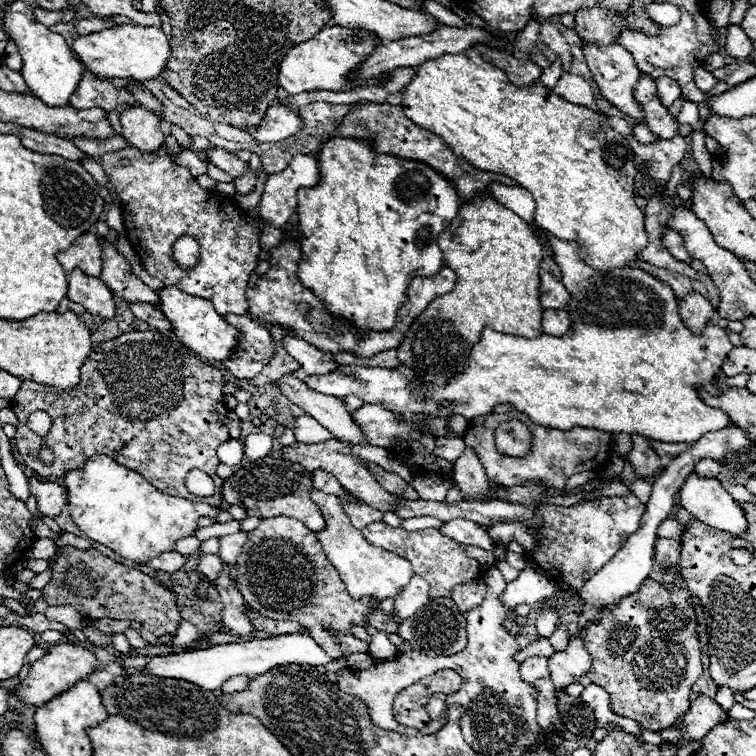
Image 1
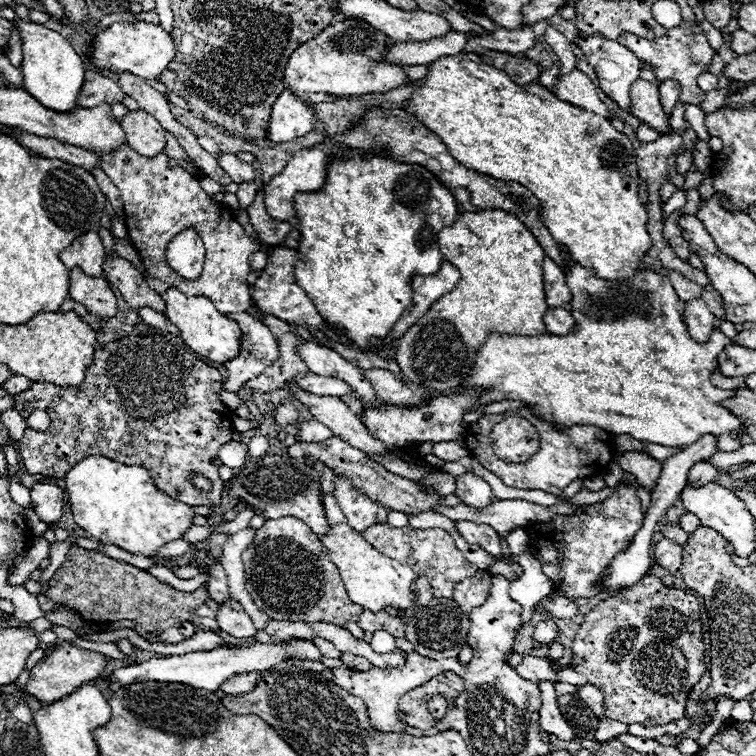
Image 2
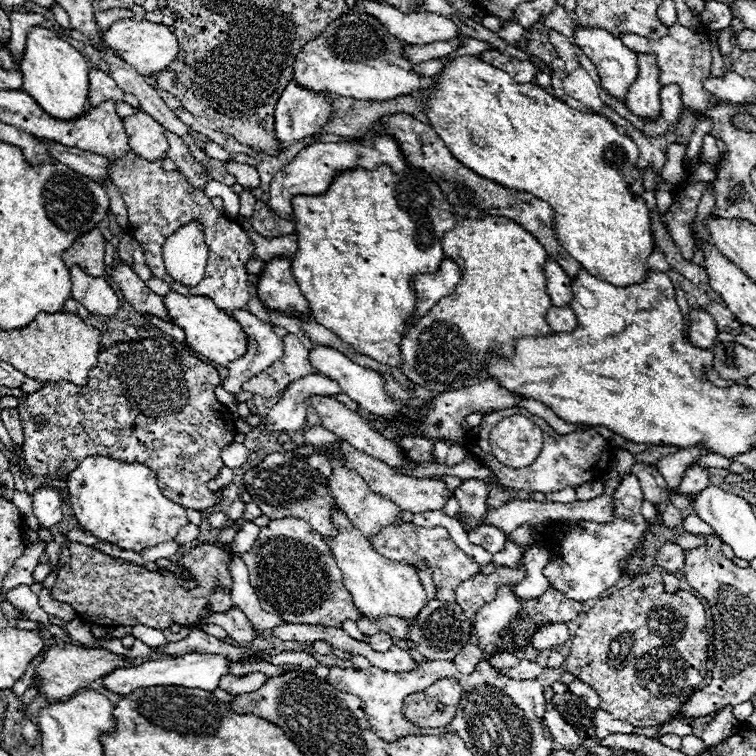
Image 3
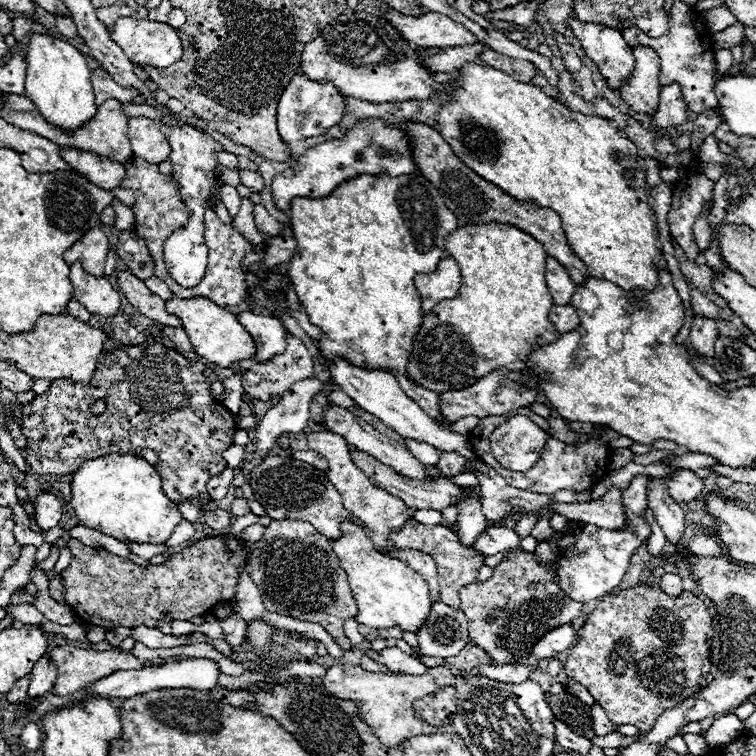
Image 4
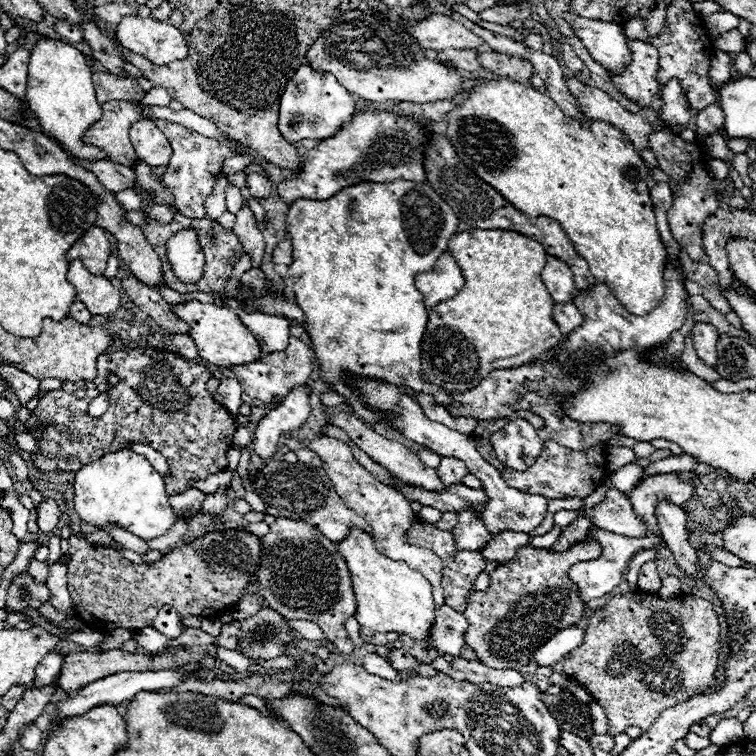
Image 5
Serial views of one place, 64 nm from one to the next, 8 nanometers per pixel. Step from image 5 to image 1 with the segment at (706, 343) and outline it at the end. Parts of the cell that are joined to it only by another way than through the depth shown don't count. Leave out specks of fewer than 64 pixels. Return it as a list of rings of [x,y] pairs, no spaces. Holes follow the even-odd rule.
[[[692,292],[692,294],[688,294],[684,300],[680,300],[678,306],[680,306],[678,314],[682,316],[684,324],[686,324],[692,332],[696,332],[696,334],[700,336],[700,334],[704,332],[706,324],[712,320],[712,314],[714,314],[712,304],[710,304],[702,294]]]

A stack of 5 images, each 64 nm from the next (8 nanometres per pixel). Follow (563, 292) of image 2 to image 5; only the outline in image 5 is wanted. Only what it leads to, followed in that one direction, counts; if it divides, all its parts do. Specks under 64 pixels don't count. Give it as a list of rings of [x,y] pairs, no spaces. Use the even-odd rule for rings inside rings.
[[[548,254],[548,260],[546,260],[544,272],[542,272],[542,280],[544,280],[544,286],[548,288],[552,300],[558,304],[562,304],[564,300],[572,300],[576,294],[572,272],[570,272],[568,264],[558,260],[556,256]]]

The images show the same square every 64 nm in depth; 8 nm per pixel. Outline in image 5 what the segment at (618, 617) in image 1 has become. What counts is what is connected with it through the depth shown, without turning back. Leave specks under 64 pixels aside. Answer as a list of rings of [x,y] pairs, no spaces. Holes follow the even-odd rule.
[[[646,592],[616,594],[590,616],[584,644],[564,660],[564,674],[582,684],[606,710],[610,736],[616,736],[630,726],[648,730],[662,710],[672,708],[694,694],[704,694],[720,684],[716,674],[722,652],[718,618],[720,614],[714,604],[692,594],[670,600]]]

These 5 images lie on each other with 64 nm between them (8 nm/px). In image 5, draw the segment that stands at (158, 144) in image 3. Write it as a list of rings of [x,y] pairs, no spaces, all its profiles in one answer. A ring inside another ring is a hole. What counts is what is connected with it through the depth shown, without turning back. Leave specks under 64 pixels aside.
[[[140,120],[130,128],[132,146],[142,162],[148,166],[166,166],[172,156],[170,142],[150,120]]]

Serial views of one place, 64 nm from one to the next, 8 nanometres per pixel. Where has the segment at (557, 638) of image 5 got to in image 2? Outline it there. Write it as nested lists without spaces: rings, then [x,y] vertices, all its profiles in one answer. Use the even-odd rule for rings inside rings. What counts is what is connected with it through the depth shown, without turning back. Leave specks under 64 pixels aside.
[[[548,618],[548,620],[538,622],[538,626],[534,630],[534,640],[536,640],[536,644],[550,644],[556,638],[560,638],[560,634],[562,632],[560,632],[558,624],[552,618]]]

